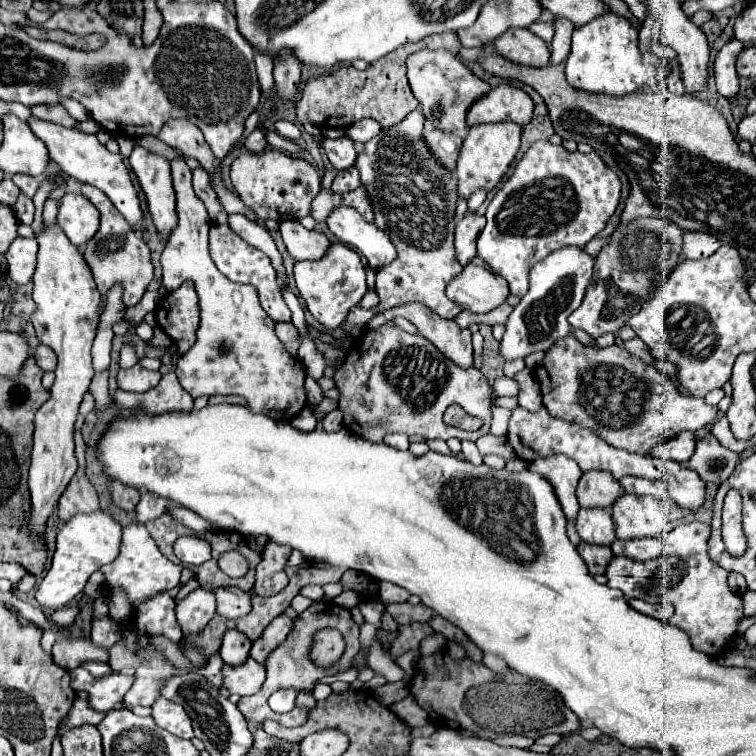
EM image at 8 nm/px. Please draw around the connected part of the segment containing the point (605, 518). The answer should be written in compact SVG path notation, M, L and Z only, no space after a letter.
M581 508L575 520L577 534L589 544L609 546L615 540L615 524L603 508Z

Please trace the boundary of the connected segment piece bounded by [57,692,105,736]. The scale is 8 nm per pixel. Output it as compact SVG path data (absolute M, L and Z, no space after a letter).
M77 692L75 702L73 702L69 714L67 714L65 726L59 728L57 736L63 736L69 728L75 728L75 726L81 726L81 724L99 724L103 716L105 714L97 714L97 710L89 710L89 694Z

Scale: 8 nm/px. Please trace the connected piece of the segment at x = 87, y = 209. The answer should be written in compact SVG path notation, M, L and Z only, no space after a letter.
M67 192L61 198L57 222L65 236L75 246L83 248L99 228L99 212L83 194Z

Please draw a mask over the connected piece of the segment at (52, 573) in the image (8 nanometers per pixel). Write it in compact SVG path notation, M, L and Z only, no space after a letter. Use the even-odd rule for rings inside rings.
M99 510L93 514L77 514L73 516L57 534L57 550L51 560L51 568L41 580L37 588L37 602L41 606L65 606L69 604L77 594L83 592L89 576L99 570L103 564L113 562L119 554L121 544L121 526L119 522Z

